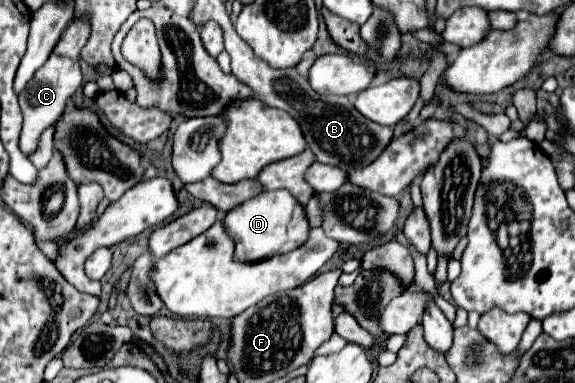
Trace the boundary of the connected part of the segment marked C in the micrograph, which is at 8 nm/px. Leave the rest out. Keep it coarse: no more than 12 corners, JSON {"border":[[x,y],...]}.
{"border":[[89,18],[73,20],[19,96],[21,150],[61,118],[81,86]]}

